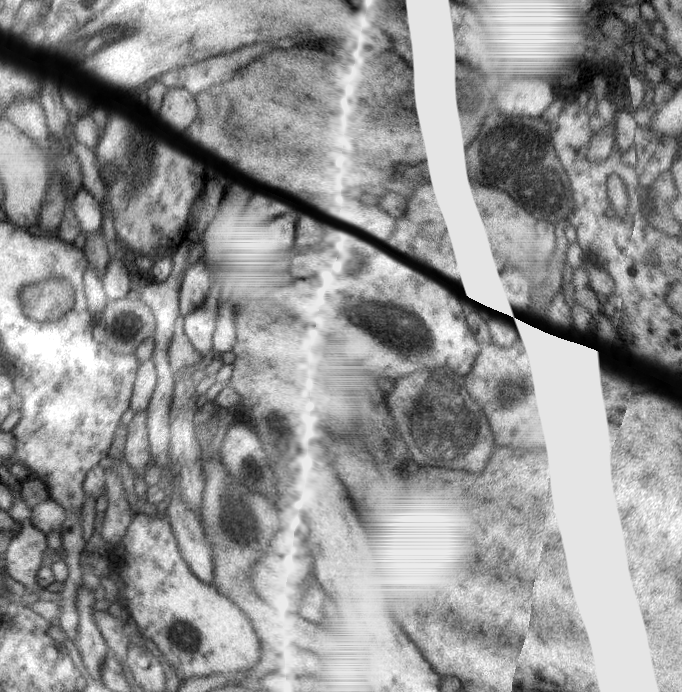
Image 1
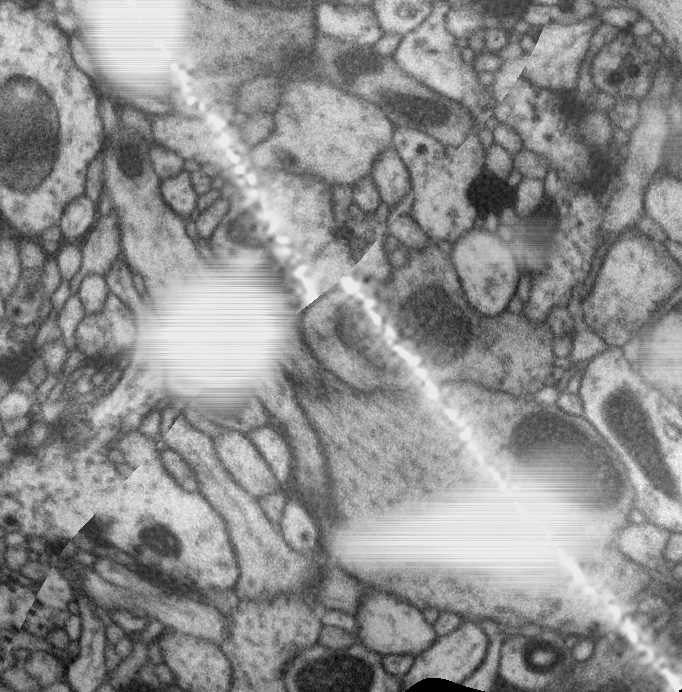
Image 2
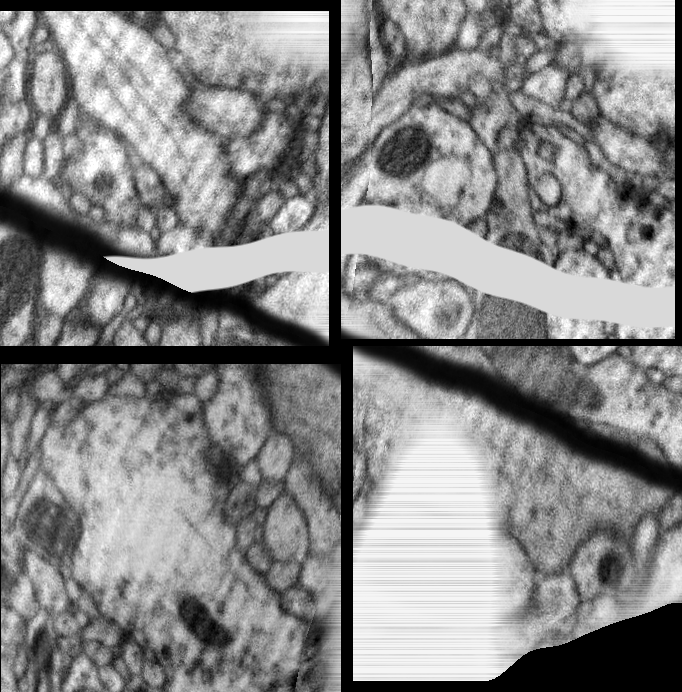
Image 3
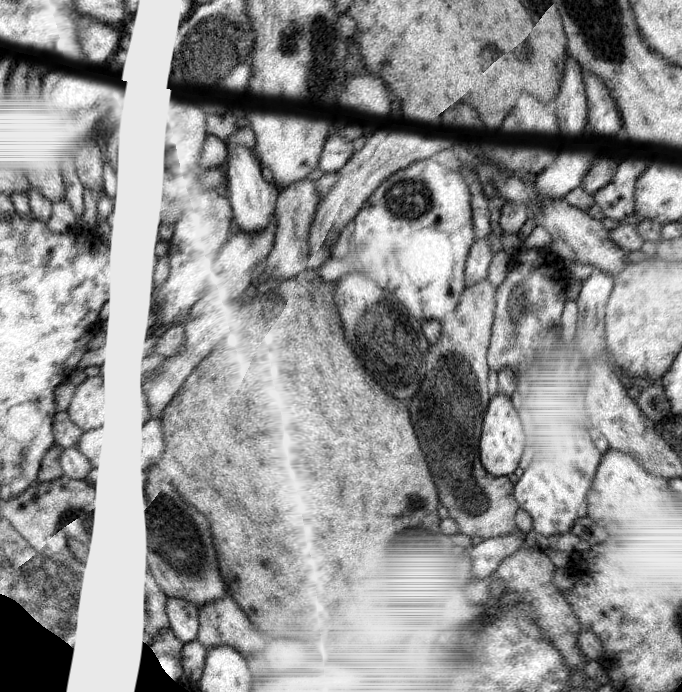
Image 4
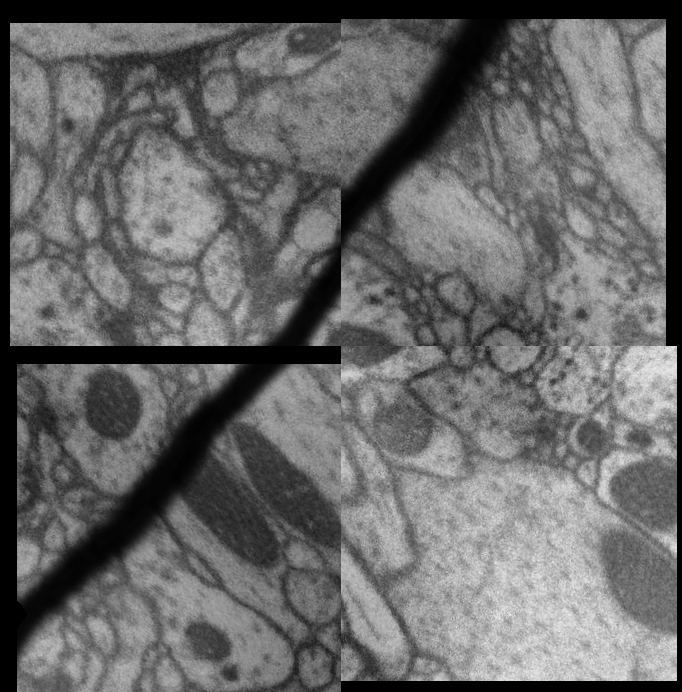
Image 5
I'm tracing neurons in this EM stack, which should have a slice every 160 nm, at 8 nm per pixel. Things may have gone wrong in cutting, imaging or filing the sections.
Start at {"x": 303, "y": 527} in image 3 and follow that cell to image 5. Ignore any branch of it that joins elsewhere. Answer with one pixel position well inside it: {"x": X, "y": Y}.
{"x": 318, "y": 599}

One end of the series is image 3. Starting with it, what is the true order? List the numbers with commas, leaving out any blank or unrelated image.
3, 4, 2, 1, 5

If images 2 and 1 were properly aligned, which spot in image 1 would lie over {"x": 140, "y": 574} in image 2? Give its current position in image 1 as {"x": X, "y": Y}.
{"x": 157, "y": 660}

